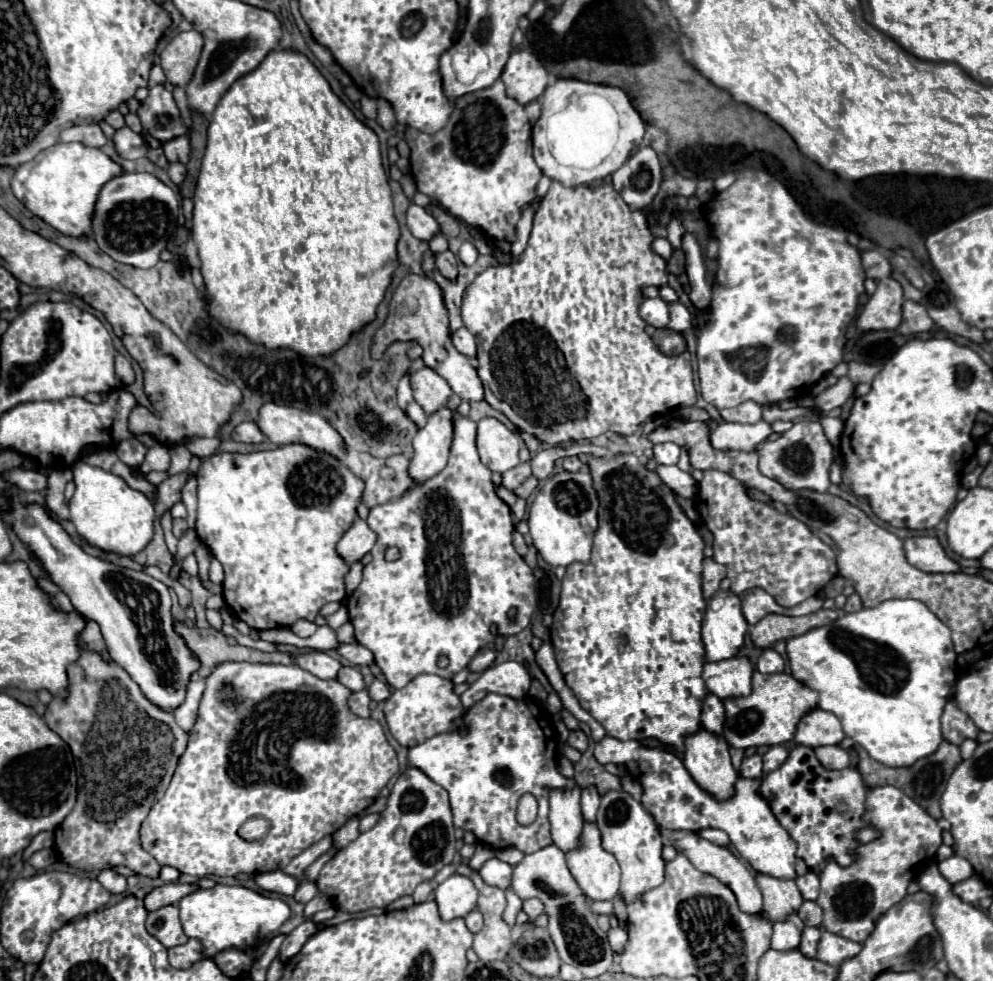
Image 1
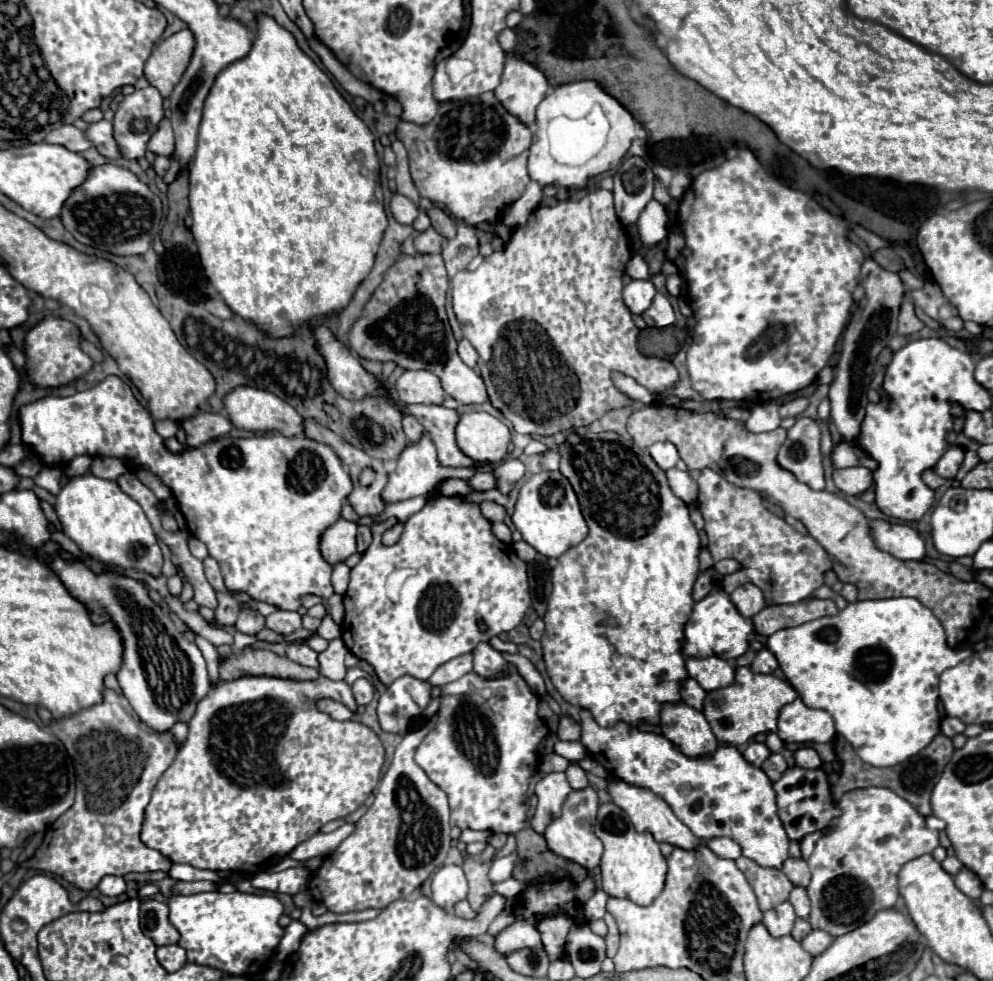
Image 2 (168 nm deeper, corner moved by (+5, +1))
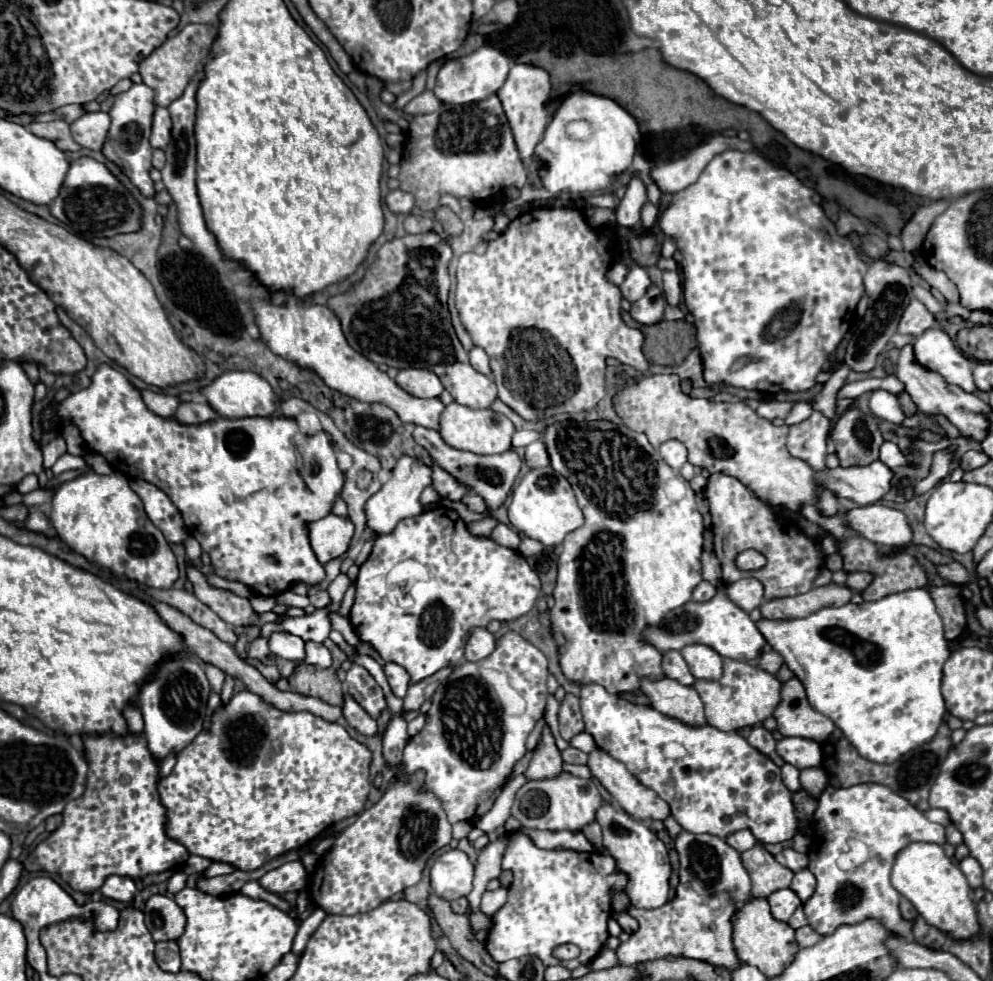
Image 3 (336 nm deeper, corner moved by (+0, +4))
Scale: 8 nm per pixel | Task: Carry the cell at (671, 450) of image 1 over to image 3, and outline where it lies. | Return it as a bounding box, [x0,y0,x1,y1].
[658,440,686,470]

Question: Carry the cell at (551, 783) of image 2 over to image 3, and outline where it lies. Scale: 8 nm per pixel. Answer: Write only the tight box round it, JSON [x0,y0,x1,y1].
[524,726,562,780]

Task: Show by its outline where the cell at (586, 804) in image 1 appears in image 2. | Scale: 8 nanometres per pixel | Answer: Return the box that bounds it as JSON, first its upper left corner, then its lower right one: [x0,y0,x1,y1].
[565,765,589,791]

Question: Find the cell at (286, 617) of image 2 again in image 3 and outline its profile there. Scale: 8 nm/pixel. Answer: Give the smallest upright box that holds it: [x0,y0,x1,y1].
[188,566,276,626]

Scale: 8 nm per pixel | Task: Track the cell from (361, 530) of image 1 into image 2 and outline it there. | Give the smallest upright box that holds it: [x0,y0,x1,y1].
[321,519,357,565]

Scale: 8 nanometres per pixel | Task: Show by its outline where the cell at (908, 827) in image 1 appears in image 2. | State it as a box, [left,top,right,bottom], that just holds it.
[807,787,939,937]

